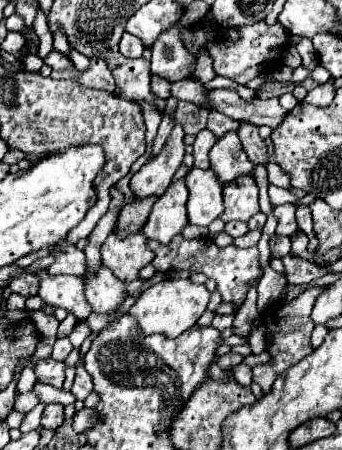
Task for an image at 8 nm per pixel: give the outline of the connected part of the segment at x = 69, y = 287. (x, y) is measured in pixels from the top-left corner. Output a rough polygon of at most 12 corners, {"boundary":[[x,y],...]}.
{"boundary":[[40,277],[40,297],[48,305],[88,319],[82,277]]}

